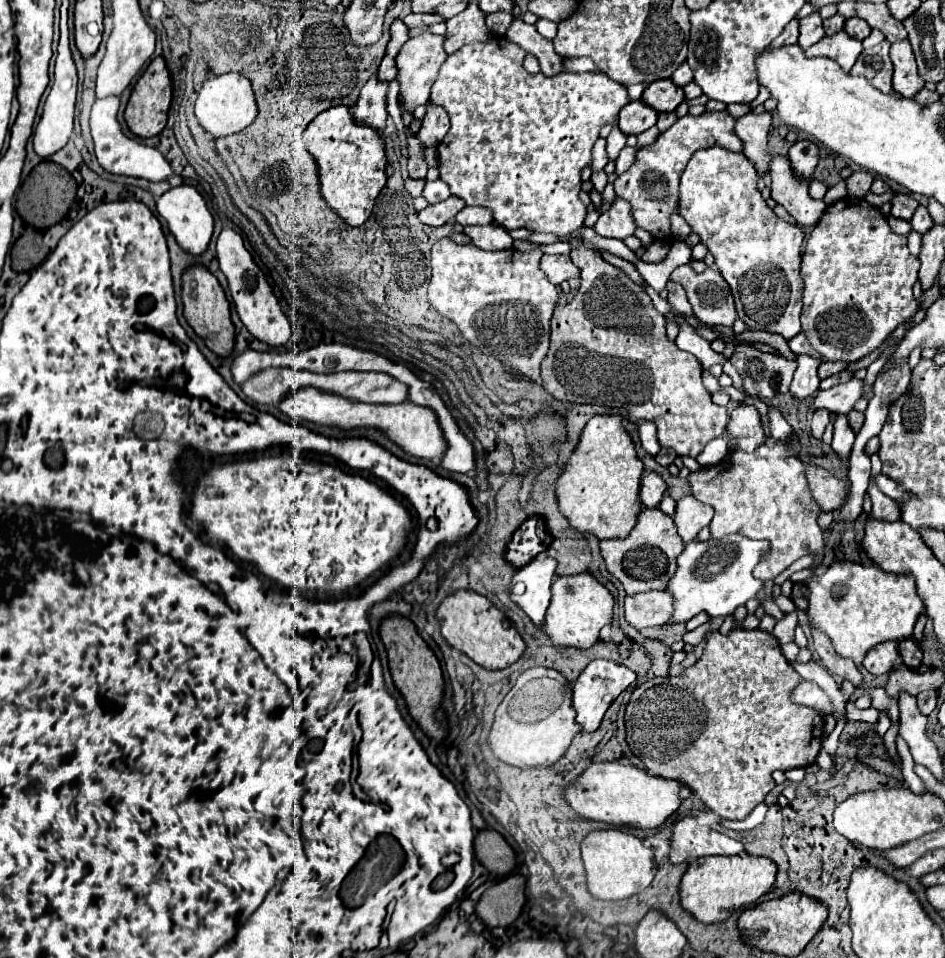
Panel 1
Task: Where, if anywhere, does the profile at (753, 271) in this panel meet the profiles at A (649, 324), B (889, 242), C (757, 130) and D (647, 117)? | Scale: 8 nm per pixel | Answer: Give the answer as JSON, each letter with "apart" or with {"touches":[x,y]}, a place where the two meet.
{"A":"apart","B":{"touches":[802,285]},"C":{"touches":[751,161]},"D":"apart"}

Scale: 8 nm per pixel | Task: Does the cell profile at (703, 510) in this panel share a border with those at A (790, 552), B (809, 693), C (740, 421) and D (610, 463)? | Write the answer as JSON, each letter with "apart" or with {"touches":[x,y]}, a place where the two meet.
{"A":{"touches":[705,503]},"B":"apart","C":"apart","D":"apart"}

